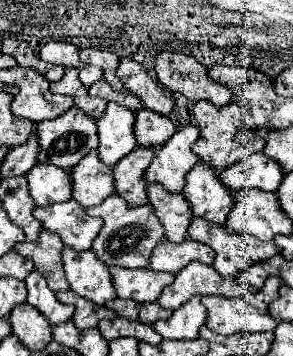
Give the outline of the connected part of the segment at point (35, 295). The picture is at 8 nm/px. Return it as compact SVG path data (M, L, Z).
M33 269L27 279L25 279L25 285L27 285L27 303L33 305L35 309L39 309L41 315L45 315L49 319L51 325L59 325L67 319L71 319L73 315L73 307L69 305L63 305L57 301L55 293L49 289L49 285L45 283L45 277L41 275L41 271Z

